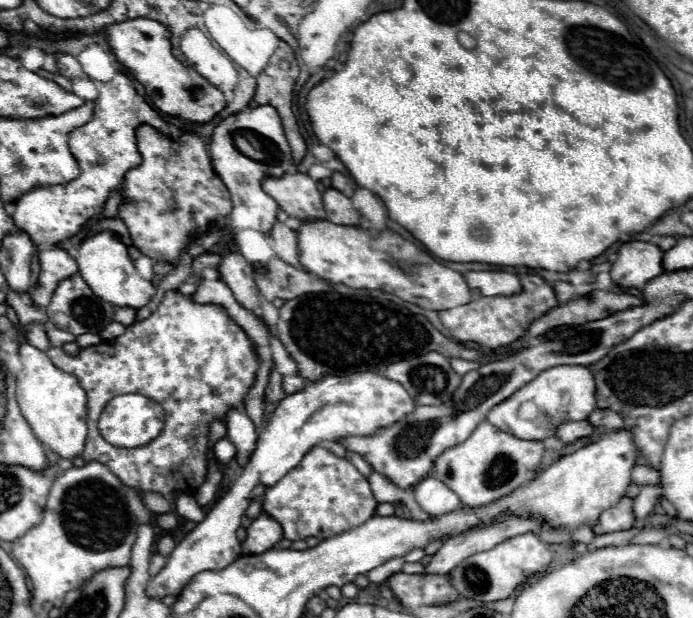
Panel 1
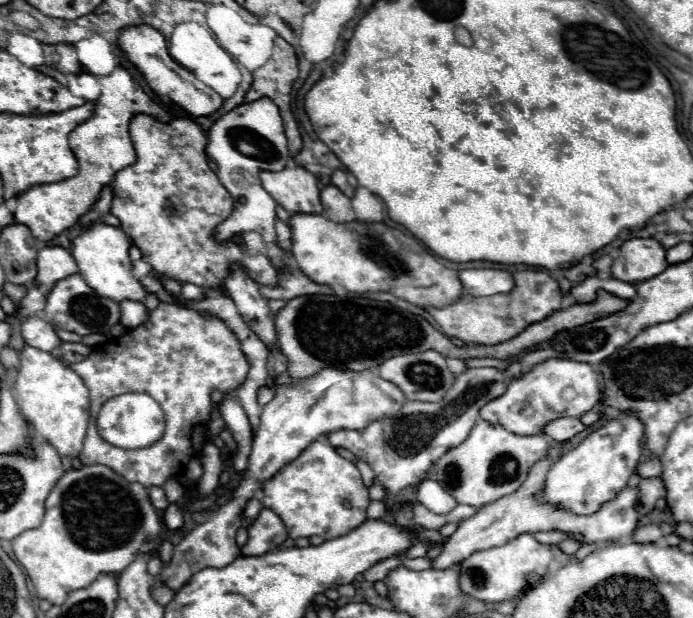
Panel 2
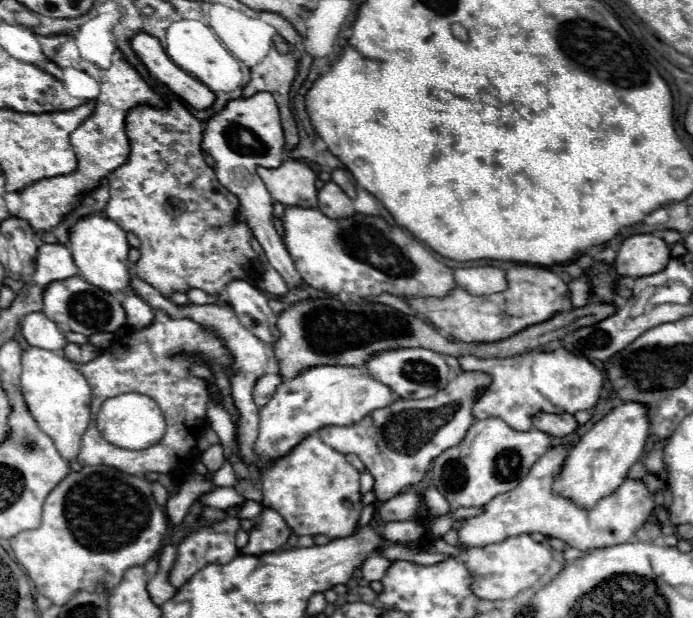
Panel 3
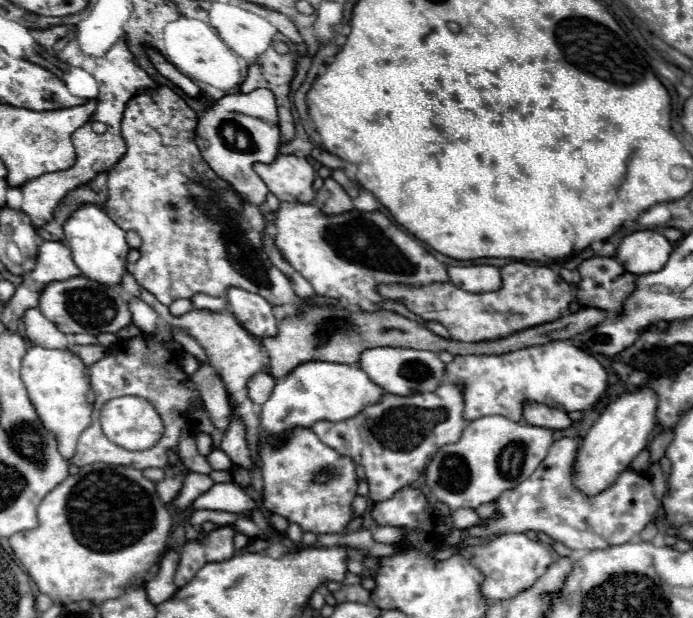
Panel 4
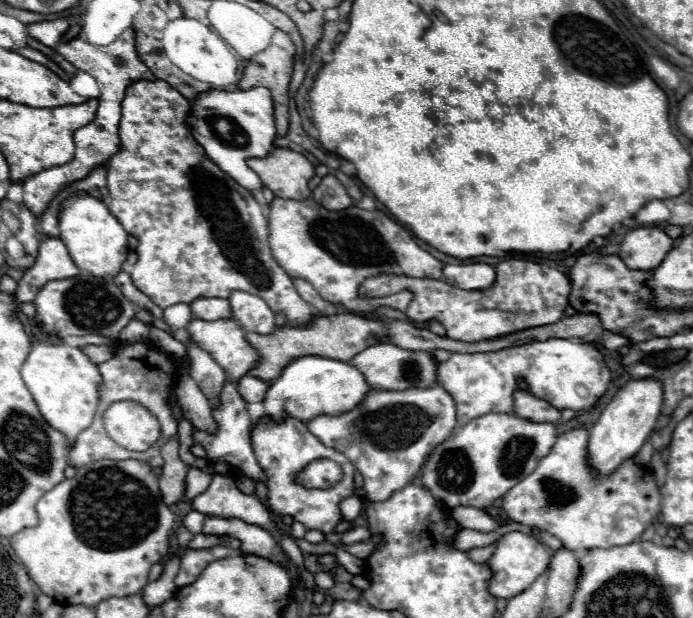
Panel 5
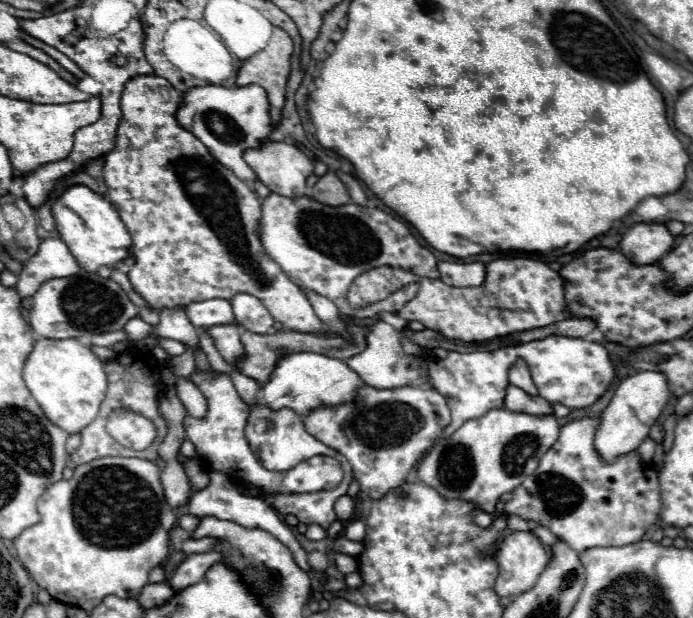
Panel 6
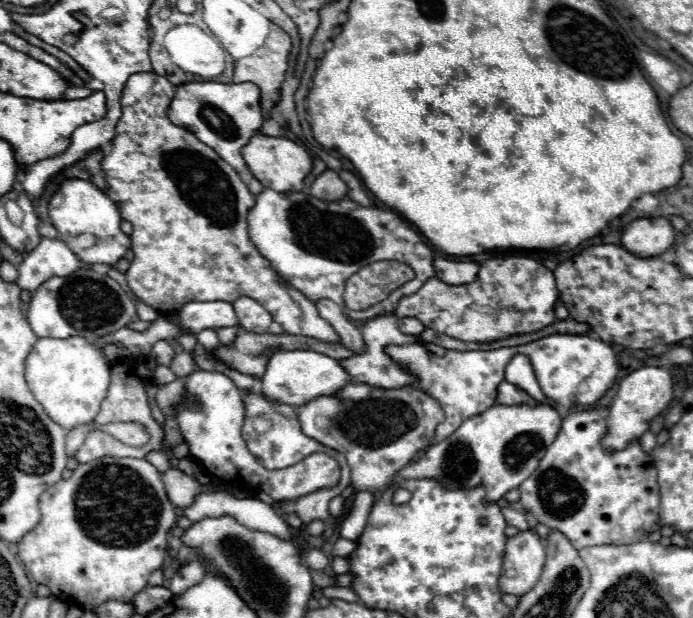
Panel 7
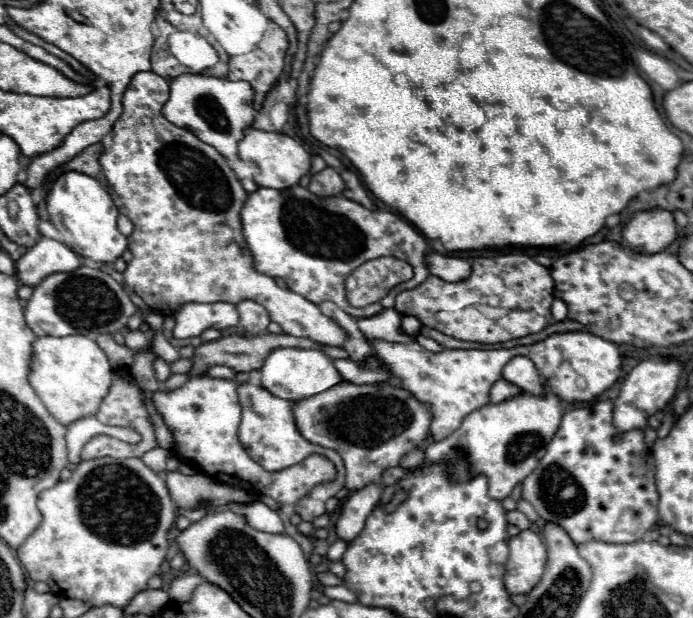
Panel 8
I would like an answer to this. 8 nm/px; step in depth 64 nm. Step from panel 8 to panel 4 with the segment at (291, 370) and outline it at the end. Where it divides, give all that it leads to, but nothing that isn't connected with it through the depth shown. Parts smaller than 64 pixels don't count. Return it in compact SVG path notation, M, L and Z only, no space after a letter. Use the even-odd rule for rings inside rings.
M306 362L294 368L286 378L278 380L272 396L262 406L262 436L280 446L294 428L312 428L320 420L340 422L360 414L368 404L378 404L386 392L372 384L368 374L358 364Z

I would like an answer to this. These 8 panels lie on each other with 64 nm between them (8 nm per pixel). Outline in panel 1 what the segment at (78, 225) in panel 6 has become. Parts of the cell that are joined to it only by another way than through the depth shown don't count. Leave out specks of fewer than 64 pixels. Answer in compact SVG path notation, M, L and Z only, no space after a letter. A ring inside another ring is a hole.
M100 232L100 234L84 240L78 248L76 262L78 262L82 278L92 288L92 292L96 292L96 296L100 296L102 300L108 300L112 306L140 310L156 294L156 286L152 282L144 280L136 272L134 262L130 260L126 246L120 240L116 240L112 236L112 232Z

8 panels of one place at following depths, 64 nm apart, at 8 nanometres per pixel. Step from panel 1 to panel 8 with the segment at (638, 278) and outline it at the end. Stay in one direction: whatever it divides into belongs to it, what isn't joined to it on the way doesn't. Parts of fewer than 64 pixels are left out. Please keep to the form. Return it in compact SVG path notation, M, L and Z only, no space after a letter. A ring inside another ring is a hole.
M668 210L636 212L632 220L626 224L622 238L636 252L662 252L676 240L674 216Z

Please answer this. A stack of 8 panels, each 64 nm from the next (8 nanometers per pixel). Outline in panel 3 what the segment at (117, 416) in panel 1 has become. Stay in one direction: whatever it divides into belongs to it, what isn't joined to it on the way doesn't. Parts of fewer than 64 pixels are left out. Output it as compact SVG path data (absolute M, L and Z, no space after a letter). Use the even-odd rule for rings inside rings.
M136 392L108 398L102 404L96 422L98 422L100 434L110 444L128 448L128 450L144 450L144 448L154 446L164 436L164 430L166 430L166 420L164 420L164 414L160 412L158 404L150 396L136 394Z

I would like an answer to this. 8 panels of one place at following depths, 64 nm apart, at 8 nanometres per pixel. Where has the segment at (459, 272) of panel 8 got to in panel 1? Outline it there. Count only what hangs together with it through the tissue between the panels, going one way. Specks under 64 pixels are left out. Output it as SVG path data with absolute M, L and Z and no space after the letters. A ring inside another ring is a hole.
M502 270L466 272L464 278L474 296L512 296L522 292L520 276L514 272L502 272Z

